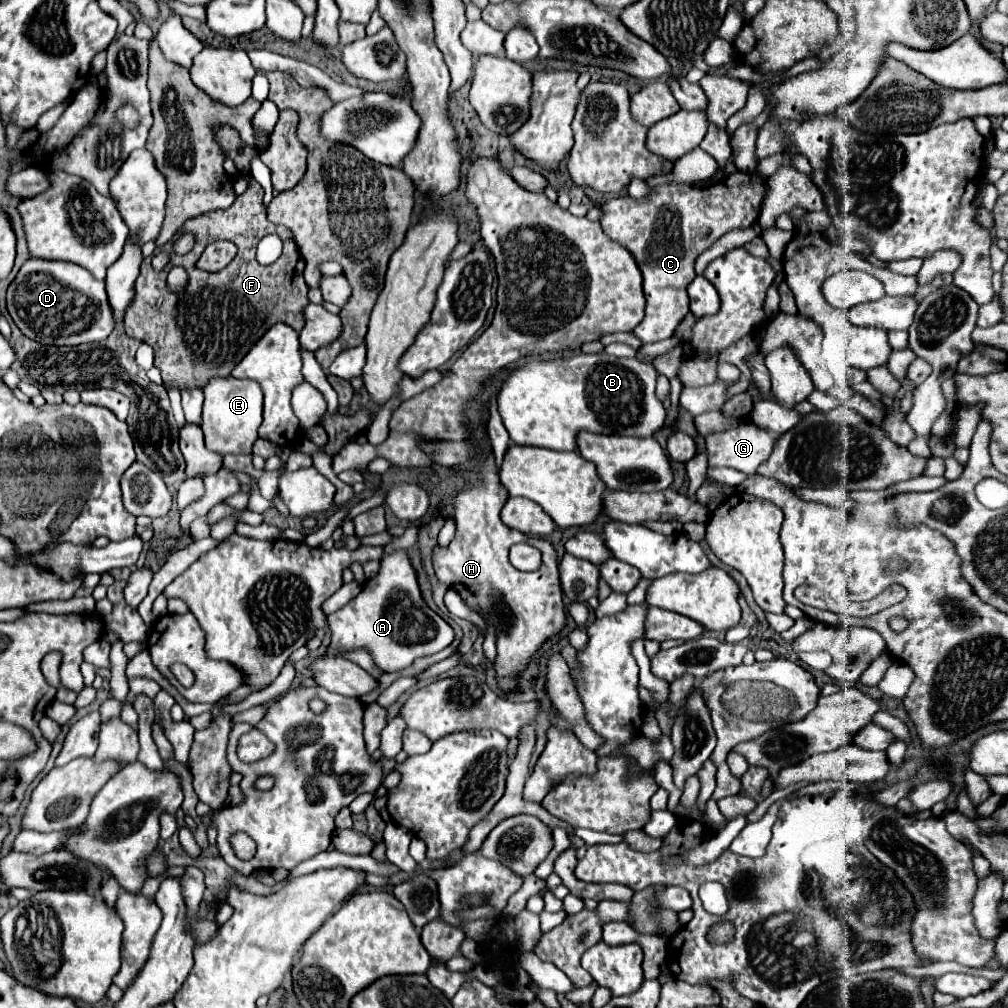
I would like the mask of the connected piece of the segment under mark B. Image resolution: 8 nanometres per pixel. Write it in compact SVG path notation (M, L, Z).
M606 353L598 355L572 355L556 361L528 361L506 379L498 395L498 411L510 439L518 445L548 447L556 451L576 451L576 435L580 431L602 435L626 435L626 437L650 437L666 419L666 409L656 397L658 371L652 363L644 363L638 357L618 359Z

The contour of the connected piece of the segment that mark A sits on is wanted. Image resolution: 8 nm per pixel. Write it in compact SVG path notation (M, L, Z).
M404 549L384 555L378 575L368 579L350 603L328 615L326 623L332 637L324 657L338 657L342 651L366 649L374 663L386 673L400 671L412 665L416 657L438 653L454 641L452 627L422 599L416 569Z

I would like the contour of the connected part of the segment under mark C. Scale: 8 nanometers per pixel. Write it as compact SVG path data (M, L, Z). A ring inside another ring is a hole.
M734 171L718 185L710 187L654 187L648 199L634 201L632 197L616 197L602 205L604 217L600 225L616 243L624 245L636 259L644 277L646 315L632 331L642 343L656 343L674 335L688 309L688 283L694 281L694 261L718 237L732 229L750 227L758 213L766 185L754 173Z

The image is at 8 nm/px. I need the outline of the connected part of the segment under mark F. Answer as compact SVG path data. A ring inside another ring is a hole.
M230 127L220 129L216 139L222 149L228 151L228 157L234 159L240 173L246 173L250 187L228 209L208 211L184 225L182 233L194 233L196 239L196 245L190 253L174 255L172 241L164 245L164 251L172 255L172 265L186 267L190 275L188 287L182 293L172 293L166 285L168 269L156 273L148 257L144 259L140 277L136 279L136 295L124 315L126 333L154 347L154 365L160 367L164 385L176 385L180 391L204 387L212 377L228 377L244 353L248 353L248 349L276 323L288 323L292 329L302 331L304 307L310 303L308 285L302 277L304 257L294 243L294 235L288 227L274 225L266 219L266 207L262 201L264 189L250 175L248 163L254 155L258 155L256 147L248 145L240 153L238 133ZM270 233L280 235L284 241L284 253L276 263L264 267L256 261L256 245ZM218 239L226 239L238 245L238 255L226 269L216 271L216 277L208 277L208 271L198 269L196 261L200 259L204 247Z

